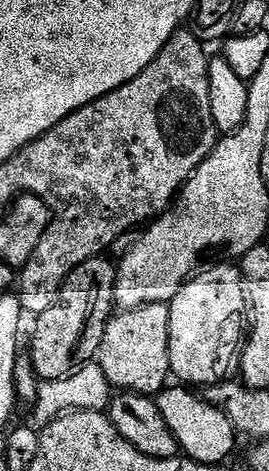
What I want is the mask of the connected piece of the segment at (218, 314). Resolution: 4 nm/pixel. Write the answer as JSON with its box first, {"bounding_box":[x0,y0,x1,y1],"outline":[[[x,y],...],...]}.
{"bounding_box":[168,265,249,388],"outline":[[[236,265],[217,266],[202,272],[188,280],[168,303],[168,319],[171,323],[168,336],[169,368],[174,379],[193,388],[232,382],[238,377],[241,369],[241,351],[249,327],[248,298],[245,295],[244,278],[240,269]]]}

